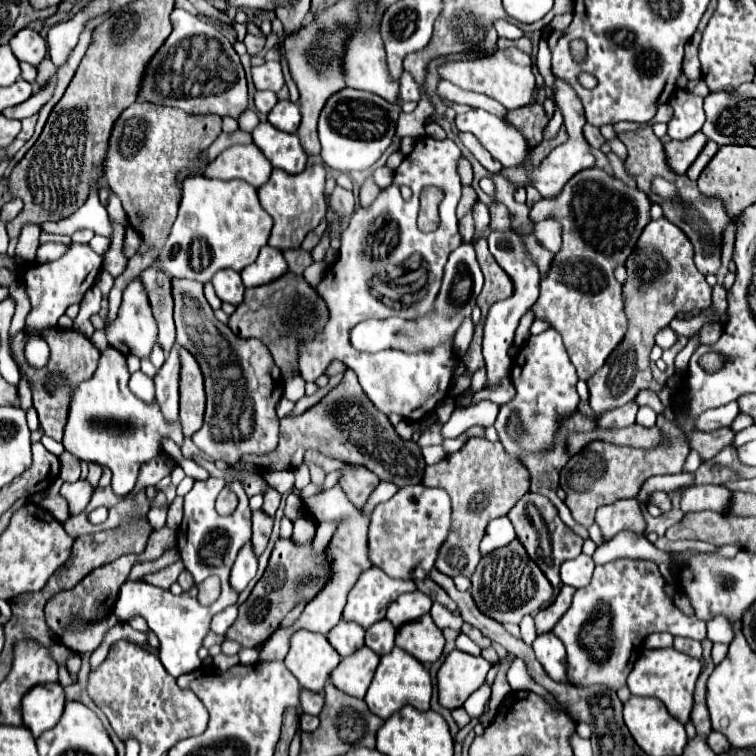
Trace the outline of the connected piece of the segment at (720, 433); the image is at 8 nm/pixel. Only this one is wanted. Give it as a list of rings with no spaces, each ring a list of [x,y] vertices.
[[[716,429],[712,433],[702,433],[702,431],[694,431],[694,433],[688,433],[688,443],[690,443],[690,449],[696,449],[704,461],[716,457],[724,447],[732,447],[732,441],[734,441],[734,431],[732,429]]]

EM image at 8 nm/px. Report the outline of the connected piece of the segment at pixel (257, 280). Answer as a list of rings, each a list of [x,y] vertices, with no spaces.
[[[264,245],[260,249],[258,259],[242,271],[242,281],[246,287],[266,285],[268,281],[274,281],[276,277],[286,273],[286,269],[288,267],[286,267],[286,261],[282,257],[282,251],[274,249],[270,245]]]

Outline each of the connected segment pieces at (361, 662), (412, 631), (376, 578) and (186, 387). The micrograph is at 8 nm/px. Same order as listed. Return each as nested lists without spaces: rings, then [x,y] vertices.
[[[362,647],[360,651],[352,653],[350,657],[344,657],[340,665],[332,671],[330,681],[344,693],[364,699],[370,681],[374,677],[374,671],[378,667],[380,657],[372,653],[370,647]]]
[[[424,615],[408,625],[402,625],[396,633],[396,645],[414,655],[420,663],[434,663],[444,649],[444,635],[436,627],[430,615]]]
[[[370,567],[360,575],[356,585],[348,593],[344,621],[354,621],[368,629],[370,625],[386,617],[388,605],[398,595],[414,589],[416,585],[412,579],[392,579],[382,569]]]
[[[178,347],[180,355],[180,423],[184,437],[192,437],[204,417],[204,405],[206,405],[206,393],[204,393],[204,377],[200,371],[200,365],[196,363],[194,355]]]

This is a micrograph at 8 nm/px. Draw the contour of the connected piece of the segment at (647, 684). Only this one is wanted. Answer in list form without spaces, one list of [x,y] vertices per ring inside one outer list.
[[[674,647],[644,649],[636,659],[632,673],[628,675],[628,689],[632,695],[658,697],[672,717],[676,717],[680,723],[686,723],[694,705],[694,685],[700,675],[700,669],[702,669],[700,659],[692,659],[690,655],[676,651]]]

